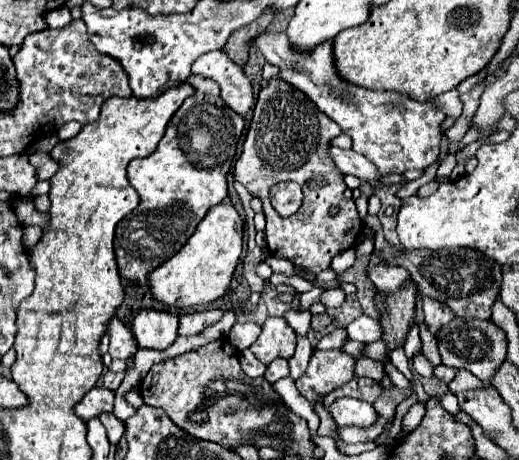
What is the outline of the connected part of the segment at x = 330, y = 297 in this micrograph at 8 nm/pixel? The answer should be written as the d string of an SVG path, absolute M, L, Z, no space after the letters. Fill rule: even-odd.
M334 287L334 289L326 289L322 295L320 295L320 303L326 307L326 309L334 309L334 307L340 307L344 303L344 291L340 287Z

